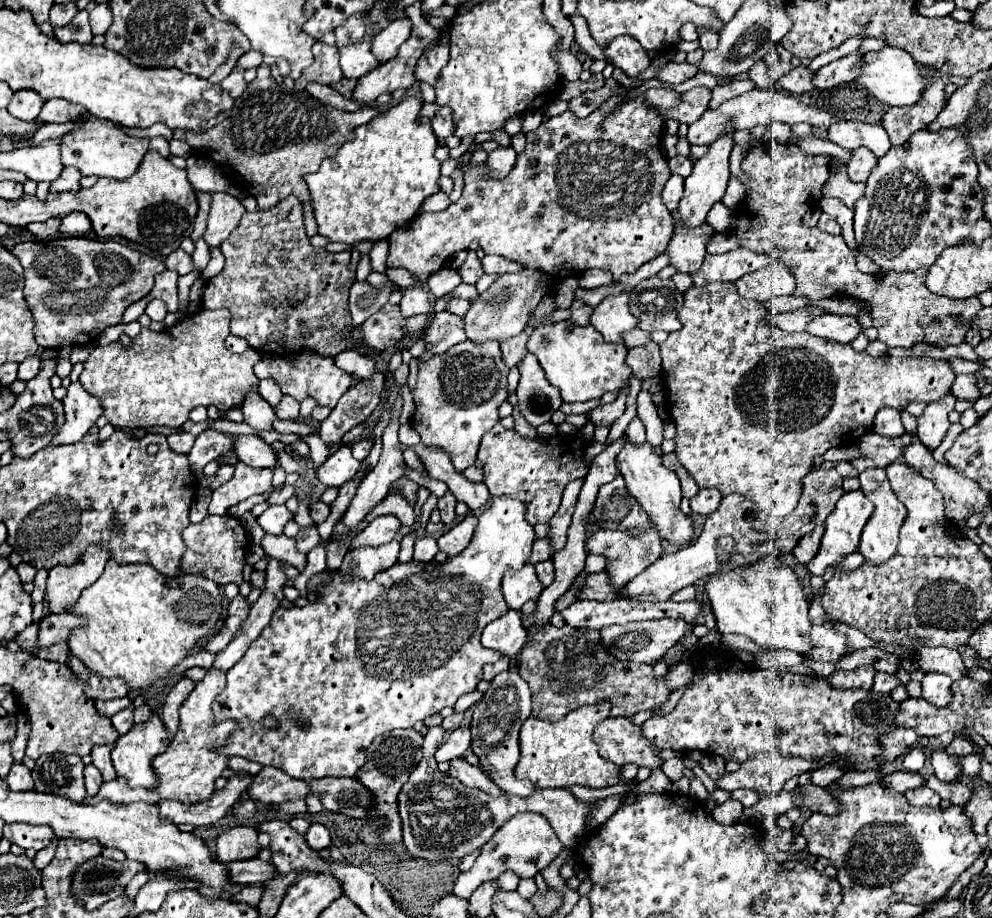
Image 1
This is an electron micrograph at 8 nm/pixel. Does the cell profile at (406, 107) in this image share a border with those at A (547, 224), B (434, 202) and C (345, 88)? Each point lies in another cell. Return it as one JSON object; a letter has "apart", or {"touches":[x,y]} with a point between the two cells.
{"A":{"touches":[402,226]},"B":{"touches":[426,198]},"C":"apart"}

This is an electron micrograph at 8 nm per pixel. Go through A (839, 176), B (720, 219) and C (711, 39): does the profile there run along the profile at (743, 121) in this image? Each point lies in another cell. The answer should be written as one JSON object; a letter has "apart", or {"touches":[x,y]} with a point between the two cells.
{"A":"apart","B":"apart","C":"apart"}

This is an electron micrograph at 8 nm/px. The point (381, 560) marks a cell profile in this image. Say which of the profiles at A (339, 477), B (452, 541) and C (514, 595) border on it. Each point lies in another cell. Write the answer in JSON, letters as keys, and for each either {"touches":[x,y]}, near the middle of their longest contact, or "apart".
{"A":"apart","B":"apart","C":"apart"}

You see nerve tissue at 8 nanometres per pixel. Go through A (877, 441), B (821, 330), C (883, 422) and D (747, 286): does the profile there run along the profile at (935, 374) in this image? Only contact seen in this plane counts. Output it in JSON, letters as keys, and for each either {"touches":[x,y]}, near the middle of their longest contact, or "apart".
{"A":{"touches":[861,437]},"B":{"touches":[826,338]},"C":{"touches":[879,409]},"D":{"touches":[747,297]}}

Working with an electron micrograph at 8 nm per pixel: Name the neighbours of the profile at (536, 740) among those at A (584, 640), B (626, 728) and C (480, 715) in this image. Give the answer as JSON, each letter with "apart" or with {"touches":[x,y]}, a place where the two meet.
{"A":{"touches":[574,710]},"B":{"touches":[597,745]},"C":{"touches":[519,757]}}

